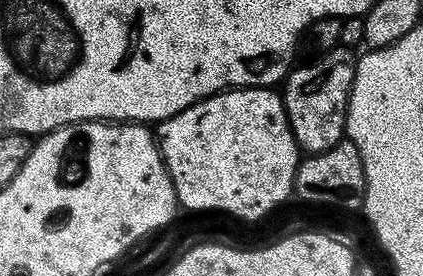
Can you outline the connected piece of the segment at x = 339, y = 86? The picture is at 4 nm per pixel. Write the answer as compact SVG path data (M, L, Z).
M339 47L310 59L307 65L291 68L284 78L282 102L294 132L299 150L309 155L328 151L344 140L346 132L346 108L354 82L356 57L349 48Z

